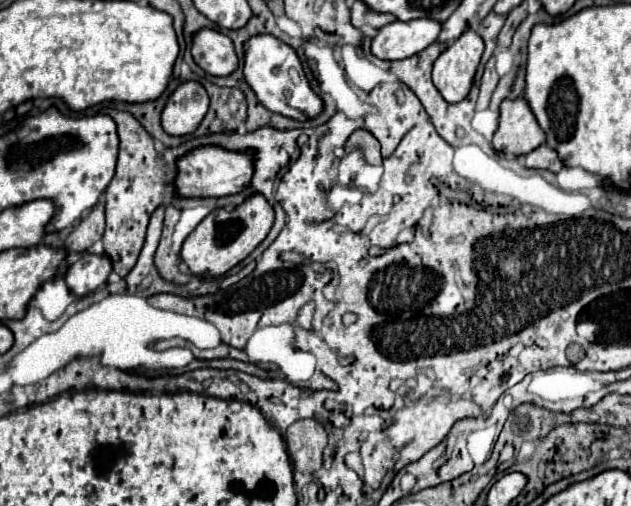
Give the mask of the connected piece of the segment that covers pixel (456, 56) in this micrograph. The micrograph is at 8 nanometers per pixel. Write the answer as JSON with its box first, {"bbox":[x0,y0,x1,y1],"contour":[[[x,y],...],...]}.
{"bbox":[432,29,484,103],"contour":[[[470,29],[436,59],[432,81],[446,103],[458,103],[468,97],[482,53],[484,41]]]}

